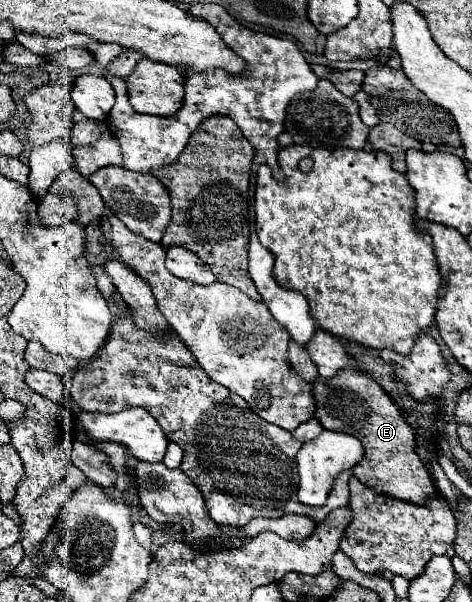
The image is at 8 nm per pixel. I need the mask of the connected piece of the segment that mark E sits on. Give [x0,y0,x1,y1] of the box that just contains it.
[314,368,436,504]

